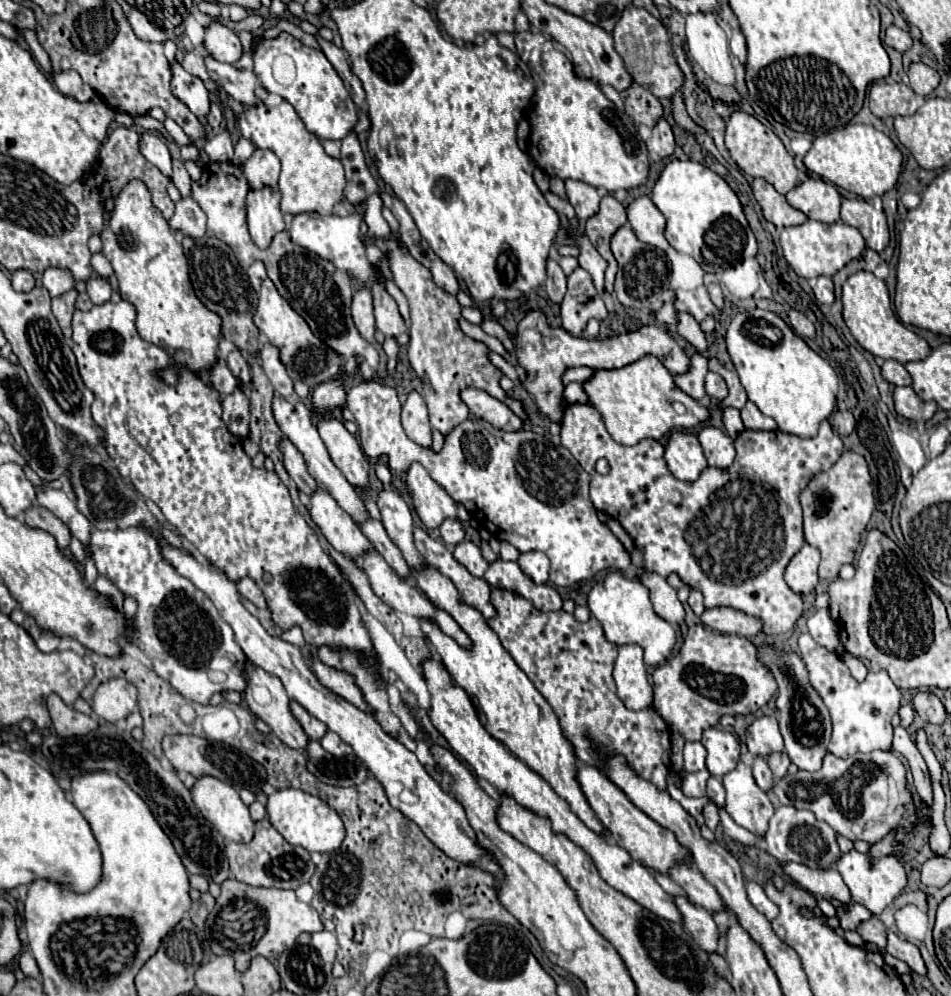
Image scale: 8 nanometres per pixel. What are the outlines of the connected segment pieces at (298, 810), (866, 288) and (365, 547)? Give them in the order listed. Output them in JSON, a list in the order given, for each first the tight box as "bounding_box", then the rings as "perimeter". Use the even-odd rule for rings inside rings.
[{"bounding_box":[266,788,344,852],"perimeter":[[[284,788],[284,790],[276,790],[274,794],[268,796],[266,802],[266,810],[268,810],[268,818],[270,824],[294,846],[302,846],[308,852],[332,852],[336,850],[344,836],[344,824],[342,818],[336,814],[334,808],[330,808],[324,800],[320,800],[318,796],[306,794],[302,790],[294,790],[294,788]]]},{"bounding_box":[842,270,930,362],"perimeter":[[[860,270],[848,276],[848,280],[842,286],[842,314],[856,342],[874,356],[880,356],[884,360],[892,358],[898,362],[910,362],[910,360],[922,360],[930,354],[928,342],[898,322],[898,318],[892,312],[892,304],[884,280],[878,280],[872,272]]]},{"bounding_box":[306,490,372,558],"perimeter":[[[324,490],[312,492],[306,508],[308,508],[314,524],[324,534],[324,538],[344,556],[358,558],[364,552],[372,550],[372,544],[360,532],[360,528],[350,518],[350,514],[344,512],[328,492],[324,492]]]}]

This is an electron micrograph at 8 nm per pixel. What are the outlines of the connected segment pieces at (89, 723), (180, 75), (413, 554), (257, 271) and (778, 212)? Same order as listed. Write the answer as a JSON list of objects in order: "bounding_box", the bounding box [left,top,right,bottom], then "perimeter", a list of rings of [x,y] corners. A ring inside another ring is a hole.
[{"bounding_box":[48,694,98,738],"perimeter":[[[58,694],[48,696],[48,712],[50,712],[56,734],[62,738],[84,736],[86,732],[92,732],[94,728],[98,728],[96,720],[92,720],[90,716],[76,712],[74,708],[66,706]]]},{"bounding_box":[170,62,210,118],"perimeter":[[[178,62],[172,64],[170,92],[174,98],[186,104],[190,112],[196,114],[198,118],[206,118],[206,114],[210,112],[210,98],[208,98],[206,86],[202,84],[202,80],[188,74]]]},{"bounding_box":[376,490,424,568],"perimeter":[[[382,490],[376,498],[378,510],[382,514],[382,524],[392,540],[396,540],[396,546],[402,550],[406,562],[414,568],[422,566],[424,560],[418,556],[418,550],[412,542],[412,516],[398,492]]]},{"bounding_box":[248,262,266,292],"perimeter":[[[254,262],[254,264],[248,268],[248,278],[250,278],[252,288],[258,292],[262,280],[266,278],[266,268],[264,268],[264,264],[262,264],[262,262]]]},{"bounding_box":[752,178,808,228],"perimeter":[[[764,178],[752,180],[752,192],[754,192],[754,198],[758,200],[758,204],[762,208],[764,218],[768,222],[772,222],[776,228],[796,226],[796,224],[802,224],[808,220],[800,210],[792,208],[786,202],[786,198],[782,194],[778,194],[774,190],[774,186],[768,184]]]}]

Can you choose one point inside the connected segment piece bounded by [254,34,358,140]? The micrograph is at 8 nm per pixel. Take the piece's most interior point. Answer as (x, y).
(284, 66)

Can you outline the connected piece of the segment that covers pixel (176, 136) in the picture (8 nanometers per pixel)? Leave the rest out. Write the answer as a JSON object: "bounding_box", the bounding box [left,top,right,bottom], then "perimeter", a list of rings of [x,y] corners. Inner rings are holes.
{"bounding_box":[162,118,194,146],"perimeter":[[[166,118],[164,122],[162,122],[162,126],[164,126],[164,130],[166,130],[166,134],[170,136],[170,140],[174,140],[178,146],[186,146],[186,144],[194,144],[184,132],[182,132],[182,128],[174,122],[174,120],[170,120],[170,118]]]}

